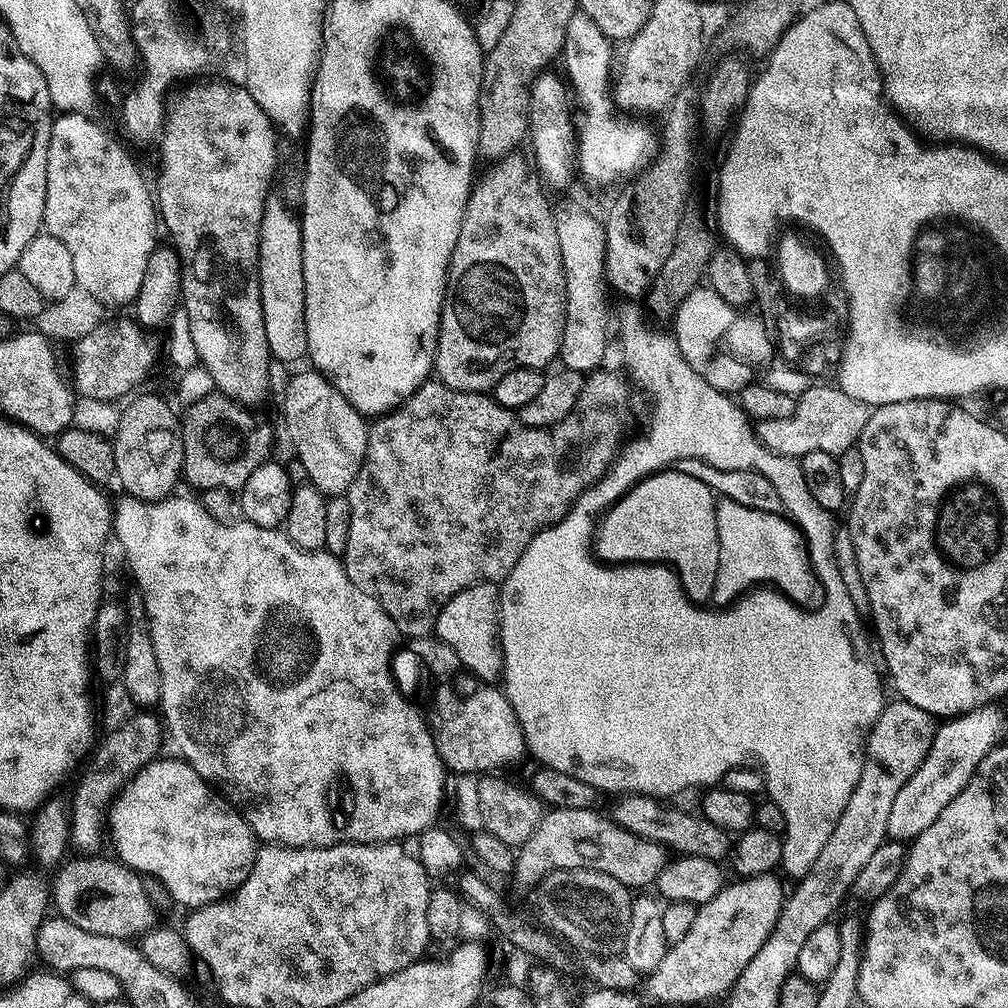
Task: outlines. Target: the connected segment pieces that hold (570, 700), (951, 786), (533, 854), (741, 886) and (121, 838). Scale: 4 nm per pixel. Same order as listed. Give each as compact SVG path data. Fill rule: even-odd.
M628 320L620 328L620 348L624 351L624 364L628 367L627 375L633 381L640 380L644 388L652 391L656 401L652 404L652 421L648 424L648 433L638 440L631 440L621 449L606 475L594 486L590 486L574 502L572 509L551 528L544 529L530 542L530 546L518 558L514 570L499 585L500 589L500 645L504 651L504 671L502 673L502 691L520 723L524 742L529 753L532 752L541 761L543 767L553 768L556 772L570 774L582 782L590 782L601 794L635 794L637 796L655 796L665 798L680 792L683 788L700 788L716 786L731 768L740 768L748 764L752 756L768 783L767 799L773 800L782 810L782 818L786 818L786 826L782 833L784 845L780 863L783 871L788 871L792 878L805 876L814 866L814 858L826 846L834 826L838 826L838 818L842 818L842 810L846 810L846 802L850 802L850 794L854 794L854 786L858 786L858 778L862 778L864 765L864 746L869 730L874 726L878 714L883 710L886 697L880 685L880 676L876 673L876 664L868 653L868 640L864 637L865 626L855 612L850 597L838 574L838 565L834 556L834 538L838 524L832 520L833 513L826 511L810 494L802 475L802 466L794 456L783 456L770 450L758 437L753 421L740 408L739 403L729 393L720 392L702 374L696 373L694 366L682 358L682 350L678 350L678 342L671 331L659 332L651 328L644 320ZM680 460L701 460L718 470L746 470L762 474L762 478L770 478L778 490L778 498L782 498L782 506L789 520L804 534L808 543L808 555L812 558L812 568L816 579L822 585L824 605L817 612L807 612L807 607L794 604L783 592L772 586L756 586L743 593L735 602L727 606L701 606L684 592L683 584L677 573L666 563L605 563L594 555L594 533L598 528L598 518L603 517L612 505L626 495L641 480L665 469L671 469Z
M995 707L979 708L973 712L967 712L964 716L948 718L937 727L934 734L934 742L918 770L898 790L894 797L894 806L890 810L888 819L888 840L911 842L946 810L950 804L966 786L982 758L1001 739L1000 716Z
M552 808L543 813L529 840L515 853L514 877L520 884L536 886L554 870L589 868L618 878L630 890L644 890L647 884L655 885L669 859L663 844L635 836L600 810Z
M767 872L761 876L745 876L725 883L724 889L710 902L699 905L694 918L694 926L690 931L678 938L678 942L669 944L668 953L658 962L658 966L650 973L652 980L652 996L664 1004L700 1004L703 1000L712 1000L715 996L723 997L731 992L738 982L742 970L750 966L754 954L762 950L762 942L770 938L770 930L774 930L774 922L778 922L778 914L782 914L782 906L786 899L786 887L779 880L779 875Z
M157 758L152 763L147 764L140 773L137 774L123 789L116 795L110 807L106 812L106 828L110 833L110 840L116 843L115 855L120 863L125 864L127 868L133 868L138 873L149 872L154 874L162 886L167 890L169 897L174 901L177 900L180 904L185 904L185 909L195 910L212 904L216 900L221 900L224 896L229 895L242 882L246 882L246 878L250 874L250 870L256 861L256 850L258 847L258 838L252 832L252 827L246 823L243 816L224 799L223 795L211 784L207 784L194 769L188 765L187 760L183 758L175 758L176 760L163 760Z

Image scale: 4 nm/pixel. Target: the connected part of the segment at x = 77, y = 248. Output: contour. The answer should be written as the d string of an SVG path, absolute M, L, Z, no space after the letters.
M65 112L57 115L52 122L50 130L50 142L46 154L46 206L44 207L44 223L47 235L58 238L70 250L70 258L74 258L74 278L76 283L84 291L88 291L96 300L104 306L109 304L128 304L135 301L138 290L142 290L142 278L146 278L146 262L150 262L150 254L158 246L156 240L156 228L158 232L158 209L154 199L153 189L144 181L138 165L132 161L132 156L103 128L100 124L92 121L93 117L81 112Z

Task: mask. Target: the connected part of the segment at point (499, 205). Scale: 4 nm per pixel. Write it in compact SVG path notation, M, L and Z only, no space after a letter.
M518 155L499 157L493 163L496 165L473 183L462 218L462 230L458 230L458 242L448 264L448 288L444 292L444 308L440 311L434 372L441 384L455 392L487 393L506 370L544 370L560 354L567 292L553 205L529 157Z

